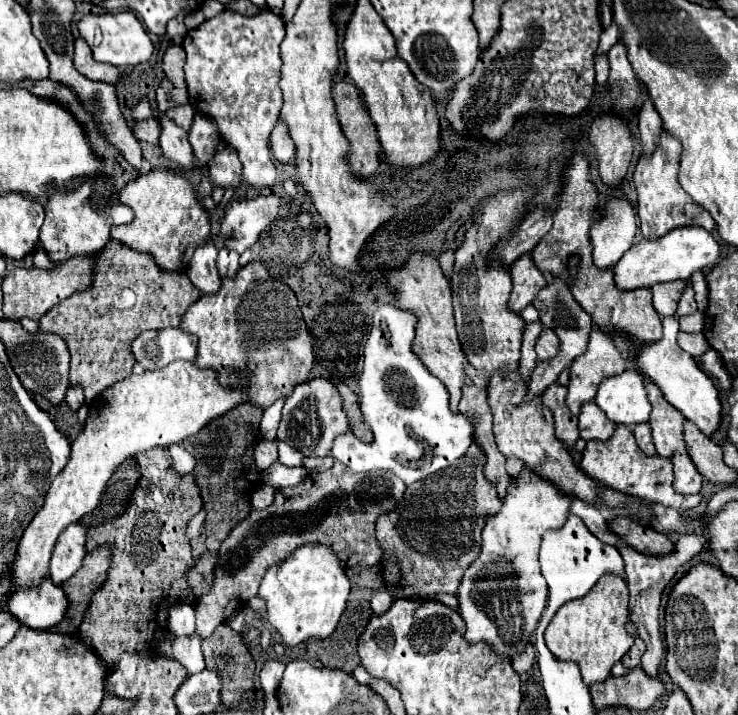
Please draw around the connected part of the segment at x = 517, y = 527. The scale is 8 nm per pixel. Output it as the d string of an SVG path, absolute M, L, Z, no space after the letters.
M523 467L517 479L511 481L501 511L487 519L483 527L483 549L477 561L465 571L457 593L459 613L467 623L467 643L487 643L495 655L509 659L527 647L547 601L547 583L537 561L539 545L547 529L559 529L563 525L567 511L569 497L529 467Z

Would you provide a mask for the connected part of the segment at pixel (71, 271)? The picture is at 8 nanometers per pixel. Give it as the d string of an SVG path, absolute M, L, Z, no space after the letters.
M69 257L67 261L61 261L59 265L55 265L53 269L39 269L39 267L13 269L1 283L5 319L17 321L21 317L29 317L29 319L39 321L59 301L63 301L65 297L69 297L71 293L79 289L89 287L91 273L93 273L93 267L91 267L89 257Z

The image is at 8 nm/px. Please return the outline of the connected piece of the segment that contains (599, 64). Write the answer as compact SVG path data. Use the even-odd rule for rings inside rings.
M601 55L595 59L595 71L597 71L597 87L603 87L607 83L607 77L609 77L609 65L607 65L607 57Z

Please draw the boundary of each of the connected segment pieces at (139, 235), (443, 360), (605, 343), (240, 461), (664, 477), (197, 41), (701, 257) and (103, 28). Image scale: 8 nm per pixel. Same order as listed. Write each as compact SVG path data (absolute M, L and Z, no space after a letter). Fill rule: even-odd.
M157 167L149 173L141 173L119 191L119 201L133 209L135 219L127 225L111 227L111 239L121 241L135 251L151 253L157 265L167 271L185 271L195 247L211 237L209 215L197 201L191 183L169 169Z
M427 253L411 255L409 261L395 271L379 273L373 271L371 279L389 279L389 285L397 293L397 305L401 309L411 309L417 313L417 337L413 341L413 353L421 359L421 363L429 369L431 375L435 375L449 391L449 407L453 413L459 413L457 405L463 395L463 381L465 381L465 353L461 349L457 329L455 329L455 317L453 317L453 303L451 303L451 285L441 273L441 267L435 257Z
M593 329L589 337L587 351L581 353L571 363L571 379L569 379L569 393L567 393L567 407L573 415L579 413L583 403L589 403L595 399L597 387L605 377L619 375L627 369L621 353L615 349L611 337L607 337L603 331Z
M249 403L237 405L237 409L231 409L231 413L225 413L223 417L217 417L215 421L209 421L203 431L195 433L195 437L187 437L181 445L197 459L193 477L195 483L199 483L203 509L207 511L205 517L205 545L209 551L217 551L221 541L227 537L227 533L245 519L251 511L251 505L239 499L237 495L233 499L233 487L237 489L249 489L247 483L257 475L253 467L253 449L255 449L255 435L247 433L247 425L259 425L261 411L251 407ZM239 465L239 475L237 475Z
M615 425L615 433L607 439L607 441L587 441L583 453L581 453L581 461L579 467L593 479L597 479L599 483L603 483L605 487L617 489L625 495L633 495L643 499L645 503L661 503L665 507L673 507L673 509L693 509L701 503L703 495L681 495L675 493L671 487L673 481L673 465L669 459L661 459L659 455L647 457L635 443L633 433L629 431L629 427L625 425Z
M221 11L217 17L187 31L183 39L183 49L187 53L185 77L189 89L189 105L197 113L203 113L217 123L221 139L237 151L243 163L243 179L257 189L267 189L277 181L277 167L273 163L269 135L275 127L275 121L283 105L283 95L279 89L279 77L283 65L279 57L279 45L283 37L285 37L285 25L281 17L273 15L271 11L263 11L251 19L241 17L233 11Z
M687 225L679 229L671 229L671 233L663 235L655 241L641 241L633 245L615 265L615 283L619 289L637 289L637 287L651 287L661 281L675 281L675 279L689 279L697 271L711 269L721 259L721 245L713 239L713 235L697 225Z
M129 11L103 13L103 15L87 13L77 21L77 31L89 43L95 61L101 63L111 63L115 67L133 67L149 61L149 57L153 55L153 43L147 31L143 29L141 21Z

